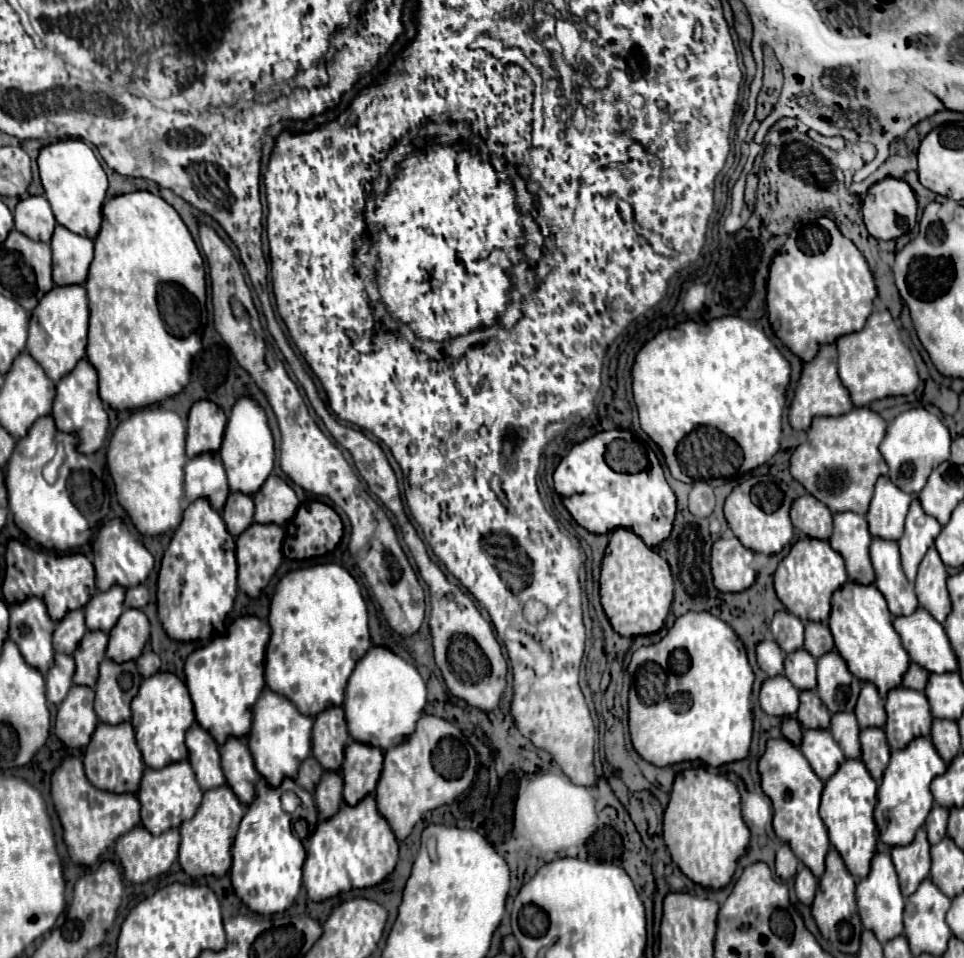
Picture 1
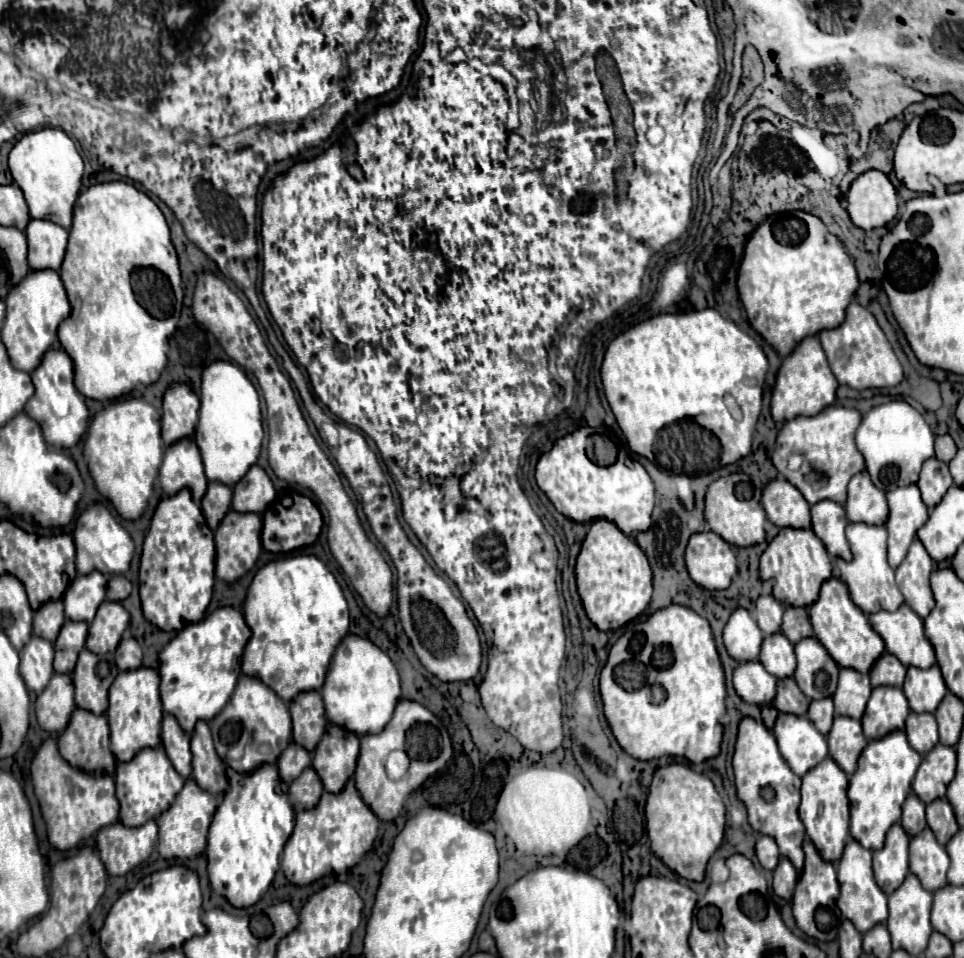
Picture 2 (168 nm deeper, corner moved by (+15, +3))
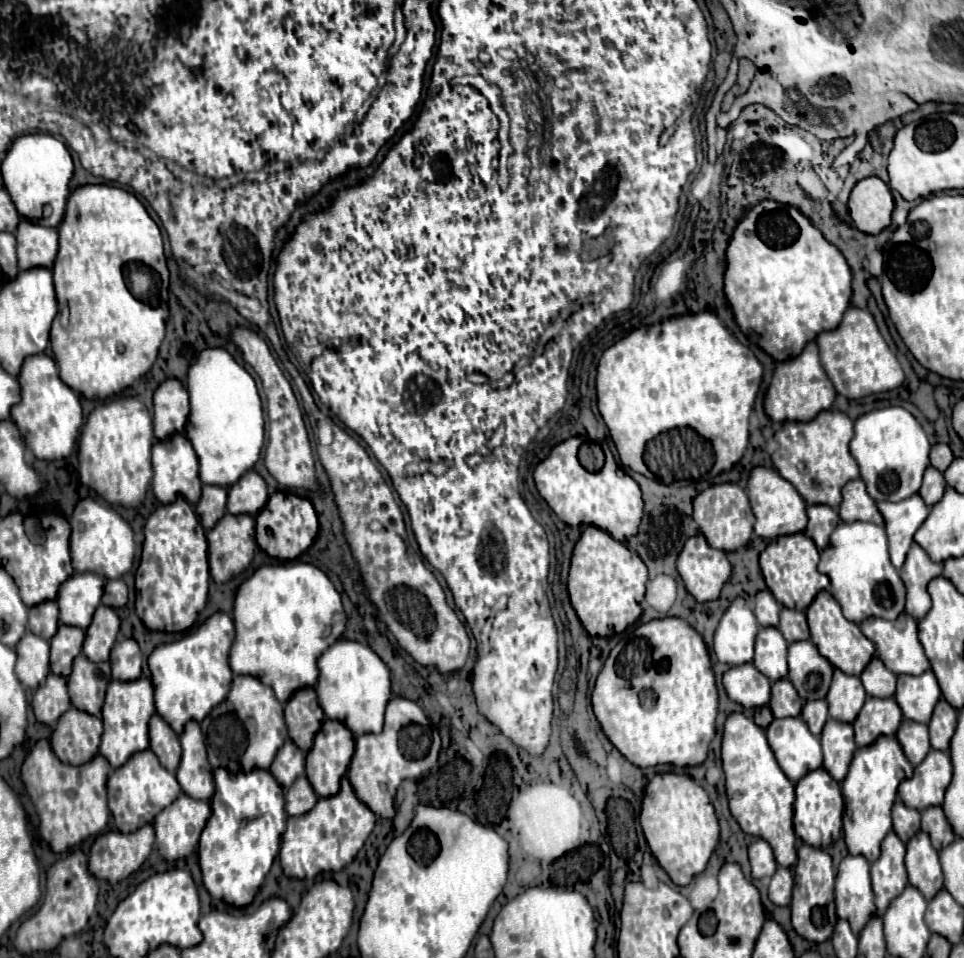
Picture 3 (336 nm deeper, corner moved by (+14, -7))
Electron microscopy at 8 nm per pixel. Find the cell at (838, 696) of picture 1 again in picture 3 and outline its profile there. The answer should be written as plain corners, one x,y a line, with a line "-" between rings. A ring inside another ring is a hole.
811,640
789,644
789,680
803,700
821,700
827,696
833,666
819,654

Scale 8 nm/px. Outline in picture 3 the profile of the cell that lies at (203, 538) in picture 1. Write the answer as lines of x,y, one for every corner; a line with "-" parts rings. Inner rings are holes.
177,498
167,506
159,506
145,524
145,542
141,564
135,574
137,616
149,630
183,632
193,626
197,614
207,602
209,564
205,528
185,498

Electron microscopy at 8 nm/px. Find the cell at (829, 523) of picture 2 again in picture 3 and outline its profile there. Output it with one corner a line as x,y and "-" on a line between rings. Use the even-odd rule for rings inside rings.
817,504
817,506
807,506
807,516
809,516
809,524
807,524
805,532
813,538
813,542
817,544
819,550
827,548
829,534
839,524
839,514
831,506

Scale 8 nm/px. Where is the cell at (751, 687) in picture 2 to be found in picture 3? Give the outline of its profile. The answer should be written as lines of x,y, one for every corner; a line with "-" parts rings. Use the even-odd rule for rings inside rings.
751,662
745,666
733,666
723,674
723,686
727,696
743,708
761,708
769,704
771,680
765,678

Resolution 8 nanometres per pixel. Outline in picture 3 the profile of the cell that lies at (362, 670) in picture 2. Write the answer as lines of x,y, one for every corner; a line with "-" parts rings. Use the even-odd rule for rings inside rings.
345,638
329,646
319,658
319,680
315,690
325,716
343,722
355,736
381,732
383,712
391,698
391,680
389,668
369,646

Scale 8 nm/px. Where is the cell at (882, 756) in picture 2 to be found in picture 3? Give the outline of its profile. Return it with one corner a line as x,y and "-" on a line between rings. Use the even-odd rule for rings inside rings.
877,738
873,746
857,748
853,762
849,764
849,774
841,782
841,792
845,794
845,818
843,818
843,838
849,854
861,854
875,862
879,858
879,846
885,834
891,830
891,806
897,796
897,788
905,778
913,776
913,766
905,758
897,738

